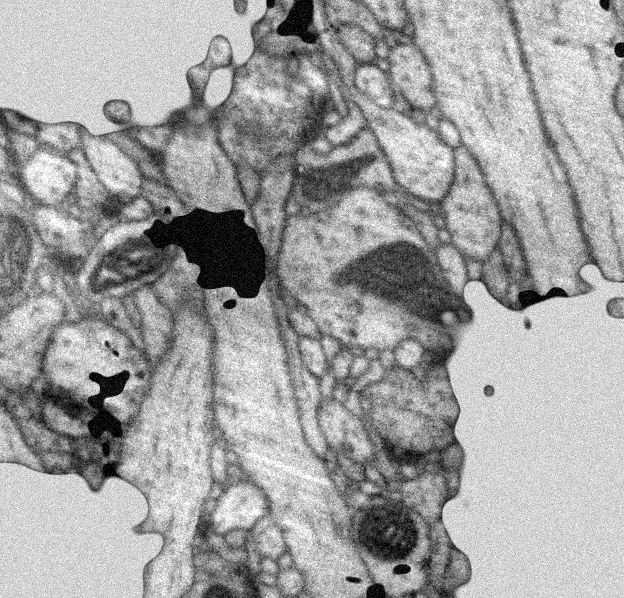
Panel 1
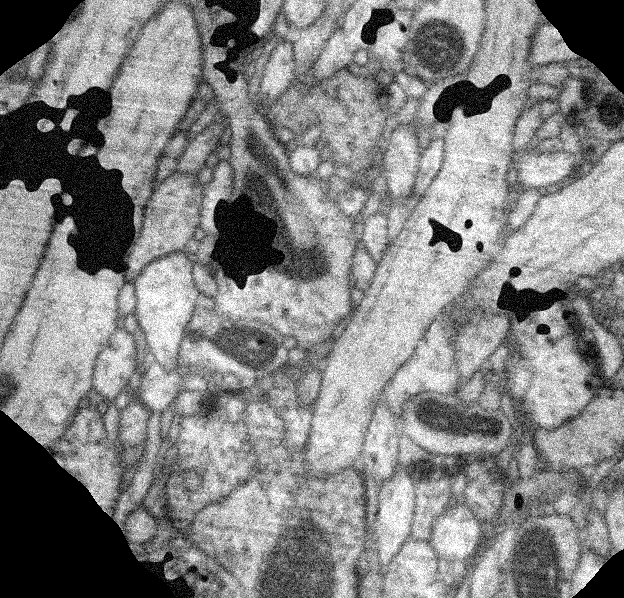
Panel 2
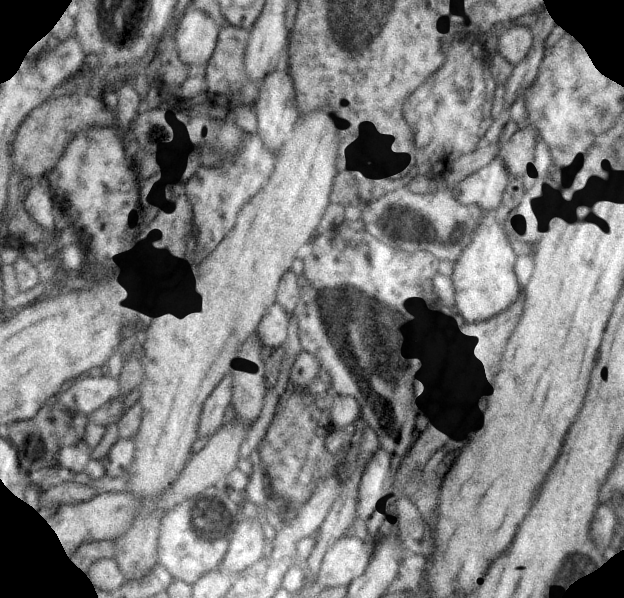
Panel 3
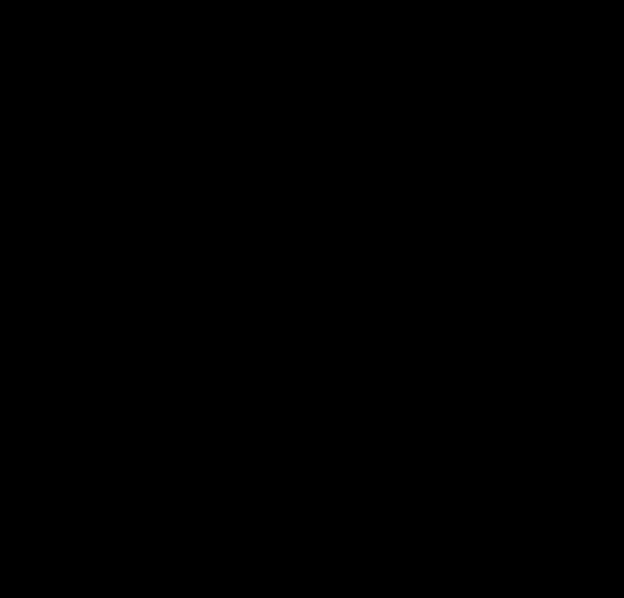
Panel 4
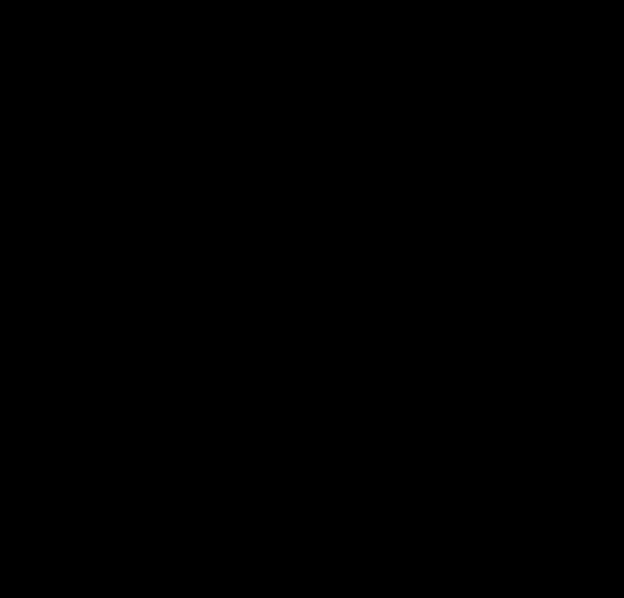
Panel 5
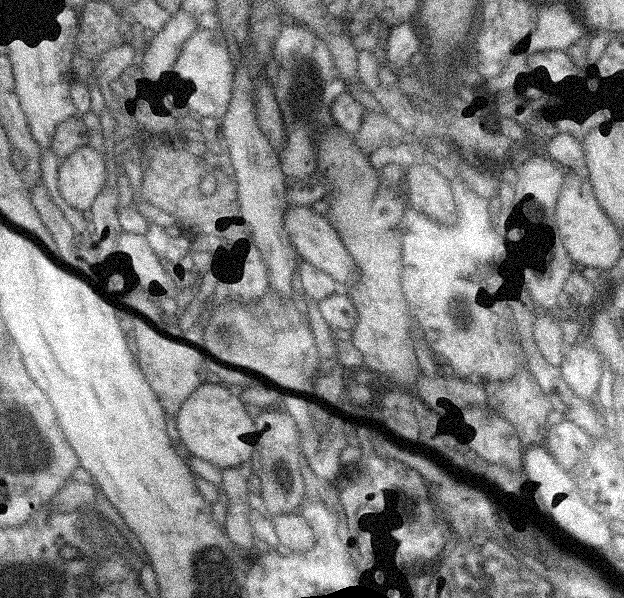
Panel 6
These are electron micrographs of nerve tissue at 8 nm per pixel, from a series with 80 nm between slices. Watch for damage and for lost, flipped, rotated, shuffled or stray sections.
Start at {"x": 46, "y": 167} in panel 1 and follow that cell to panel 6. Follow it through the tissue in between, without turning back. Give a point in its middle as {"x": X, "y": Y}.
{"x": 582, "y": 368}

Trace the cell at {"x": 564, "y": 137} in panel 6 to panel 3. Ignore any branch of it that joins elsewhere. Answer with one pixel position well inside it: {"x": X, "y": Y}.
{"x": 39, "y": 203}

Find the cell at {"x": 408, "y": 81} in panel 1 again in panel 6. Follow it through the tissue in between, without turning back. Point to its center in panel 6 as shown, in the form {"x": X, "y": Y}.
{"x": 234, "y": 480}

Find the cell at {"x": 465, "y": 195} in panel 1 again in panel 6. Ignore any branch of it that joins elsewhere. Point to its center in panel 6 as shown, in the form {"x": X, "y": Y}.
{"x": 169, "y": 352}

